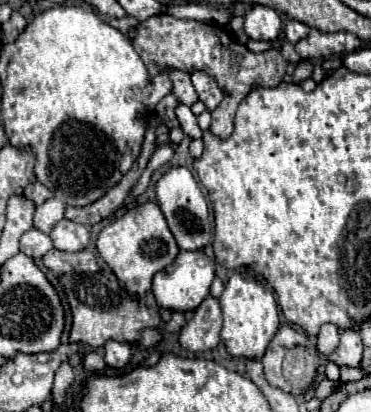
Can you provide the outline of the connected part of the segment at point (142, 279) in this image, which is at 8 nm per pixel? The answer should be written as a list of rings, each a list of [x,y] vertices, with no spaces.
[[[152,201],[128,209],[120,219],[106,225],[98,233],[96,249],[98,249],[100,257],[106,261],[106,265],[114,271],[114,275],[122,283],[124,291],[136,299],[144,297],[146,291],[150,291],[154,273],[158,273],[166,265],[170,265],[180,251],[174,241],[174,235],[170,233],[168,225],[166,225],[166,219],[162,217],[162,211]]]

